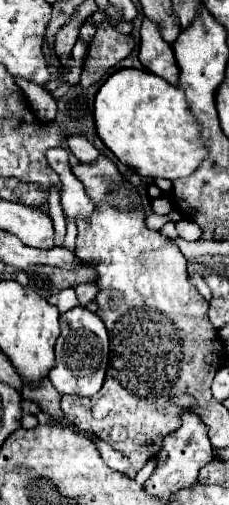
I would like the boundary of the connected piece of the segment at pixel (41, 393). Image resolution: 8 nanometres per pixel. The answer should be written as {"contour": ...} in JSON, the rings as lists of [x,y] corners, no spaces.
{"contour":[[[43,379],[43,381],[41,381],[41,387],[37,387],[37,389],[23,387],[21,393],[23,393],[25,399],[37,401],[37,403],[41,405],[43,413],[51,415],[53,419],[63,419],[63,411],[61,411],[61,407],[59,407],[59,403],[61,403],[61,395],[55,391],[55,387],[51,385],[49,379]]]}

